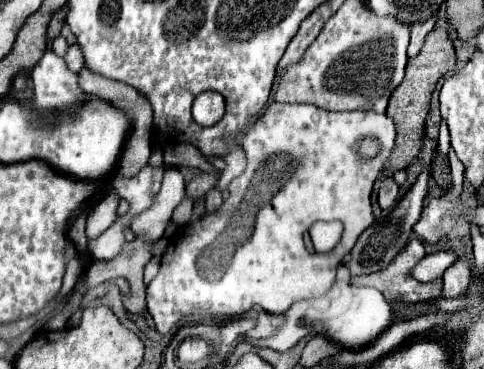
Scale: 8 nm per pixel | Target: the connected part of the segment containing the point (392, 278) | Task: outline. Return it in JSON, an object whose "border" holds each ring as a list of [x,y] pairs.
{"border":[[[413,238],[408,243],[408,247],[392,259],[392,265],[388,265],[380,273],[352,277],[352,283],[376,287],[384,293],[384,297],[388,297],[388,301],[400,299],[406,303],[418,303],[418,301],[430,301],[440,297],[442,281],[432,281],[426,285],[412,279],[413,258],[423,258],[426,255],[422,243],[421,240]]]}

